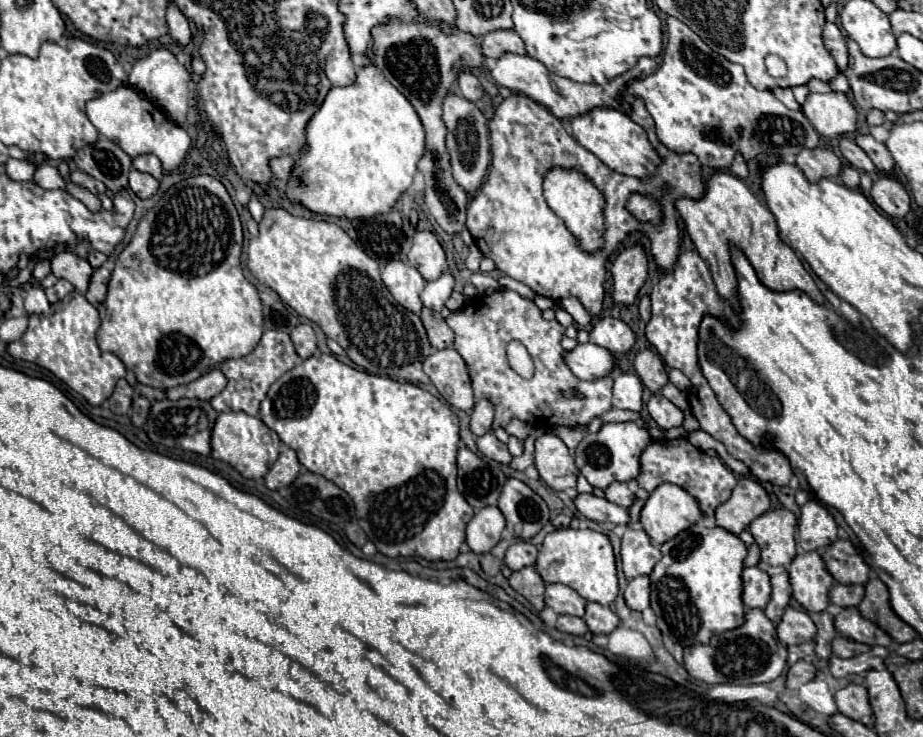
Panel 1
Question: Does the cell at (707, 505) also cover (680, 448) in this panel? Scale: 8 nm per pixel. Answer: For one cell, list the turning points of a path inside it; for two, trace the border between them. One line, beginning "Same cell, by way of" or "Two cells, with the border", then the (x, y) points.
Same cell, by way of (709, 487), (695, 478)

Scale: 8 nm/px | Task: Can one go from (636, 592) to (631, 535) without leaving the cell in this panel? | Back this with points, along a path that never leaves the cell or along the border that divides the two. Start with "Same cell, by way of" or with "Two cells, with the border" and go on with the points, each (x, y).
Two cells, with the border (629, 581), (631, 581), (631, 579), (635, 579), (635, 577), (639, 577), (639, 575), (649, 576)

